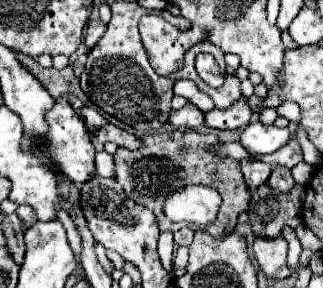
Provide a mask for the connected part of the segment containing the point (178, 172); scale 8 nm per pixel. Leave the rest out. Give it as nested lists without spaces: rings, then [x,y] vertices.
[[[161,131],[161,133],[143,135],[143,137],[139,137],[139,141],[141,141],[141,147],[135,151],[131,151],[127,147],[119,147],[115,151],[115,155],[113,155],[115,181],[119,181],[119,185],[123,185],[123,191],[127,193],[127,197],[131,197],[131,201],[135,201],[137,205],[143,205],[155,213],[161,231],[177,231],[179,229],[179,225],[171,223],[163,215],[163,205],[171,193],[179,191],[187,185],[213,187],[219,191],[219,195],[223,199],[217,219],[205,227],[205,231],[211,237],[219,239],[225,233],[235,229],[237,215],[241,211],[247,211],[251,193],[243,181],[239,161],[231,159],[231,157],[219,157],[209,151],[213,145],[221,143],[219,137],[215,137],[211,133],[201,135],[197,131]]]

